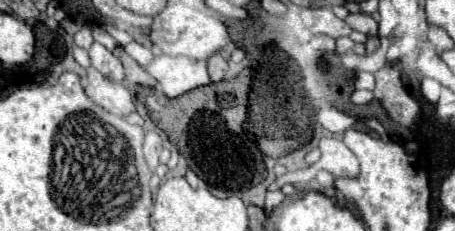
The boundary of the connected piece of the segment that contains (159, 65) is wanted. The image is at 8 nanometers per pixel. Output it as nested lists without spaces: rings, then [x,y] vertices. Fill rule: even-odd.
[[[156,57],[146,71],[158,81],[160,91],[168,97],[178,97],[190,89],[210,83],[208,63],[190,57]]]

